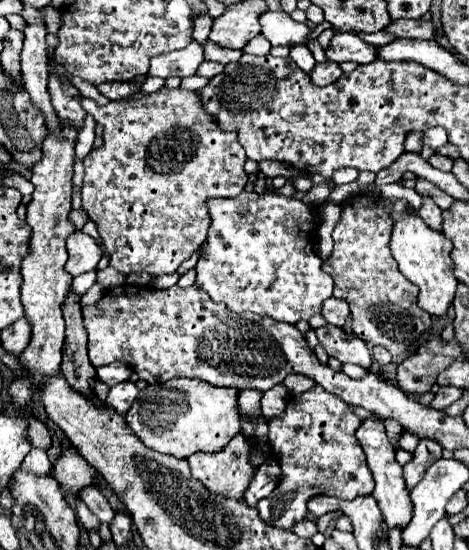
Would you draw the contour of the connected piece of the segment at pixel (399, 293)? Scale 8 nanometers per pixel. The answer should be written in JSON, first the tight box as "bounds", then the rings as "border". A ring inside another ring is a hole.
{"bounds":[323,192,431,362],"border":[[[365,192],[359,194],[355,200],[347,200],[343,202],[343,214],[341,214],[341,222],[335,226],[333,230],[333,252],[331,256],[323,262],[323,270],[335,280],[335,298],[347,298],[351,314],[353,314],[353,332],[365,340],[371,346],[383,346],[391,352],[391,356],[401,362],[407,356],[415,354],[411,352],[411,348],[423,338],[425,332],[431,332],[431,316],[421,310],[417,306],[417,296],[419,296],[419,288],[415,284],[411,284],[397,268],[395,258],[389,252],[389,238],[391,238],[391,220],[389,220],[389,212],[391,208],[395,208],[395,204],[399,204],[399,208],[407,208],[405,200],[389,200],[389,198],[381,198],[377,192]]]}

